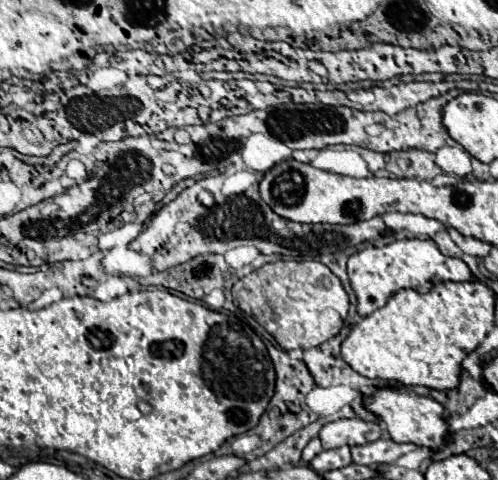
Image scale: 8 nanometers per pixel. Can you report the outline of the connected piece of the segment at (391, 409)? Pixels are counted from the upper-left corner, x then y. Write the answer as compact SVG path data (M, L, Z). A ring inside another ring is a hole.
M382 387L374 395L364 397L364 405L370 411L374 411L382 421L388 423L388 433L396 443L414 443L430 449L440 449L442 441L450 437L448 423L444 419L444 407L440 407L440 403L436 403L434 399L408 395L408 393L394 391L390 387Z

